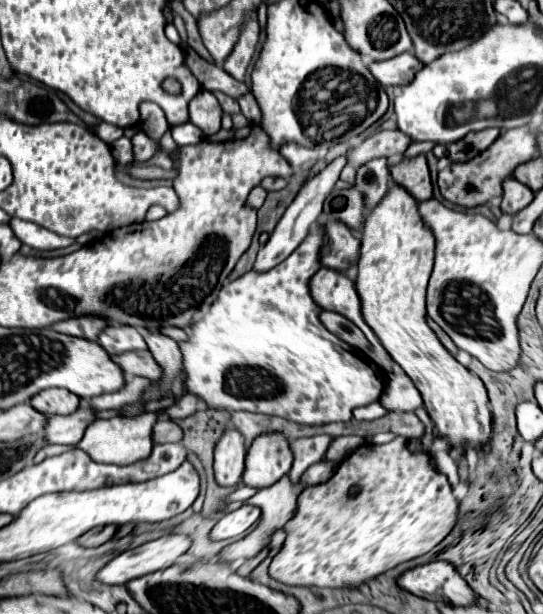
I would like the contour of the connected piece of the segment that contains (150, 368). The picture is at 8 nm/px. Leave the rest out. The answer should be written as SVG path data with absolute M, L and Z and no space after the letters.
M136 350L136 352L124 352L118 356L112 356L112 360L120 366L120 370L128 376L144 376L148 380L160 378L160 368L156 366L156 360L148 350Z

